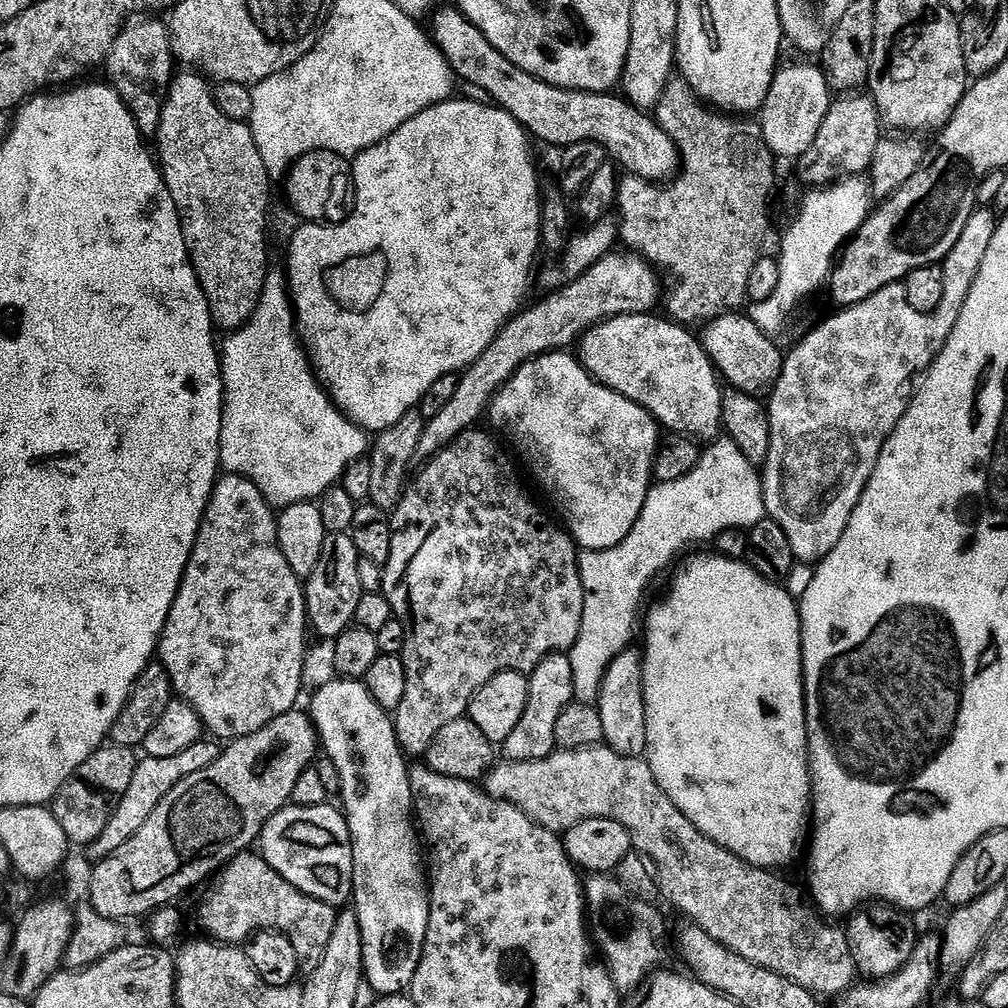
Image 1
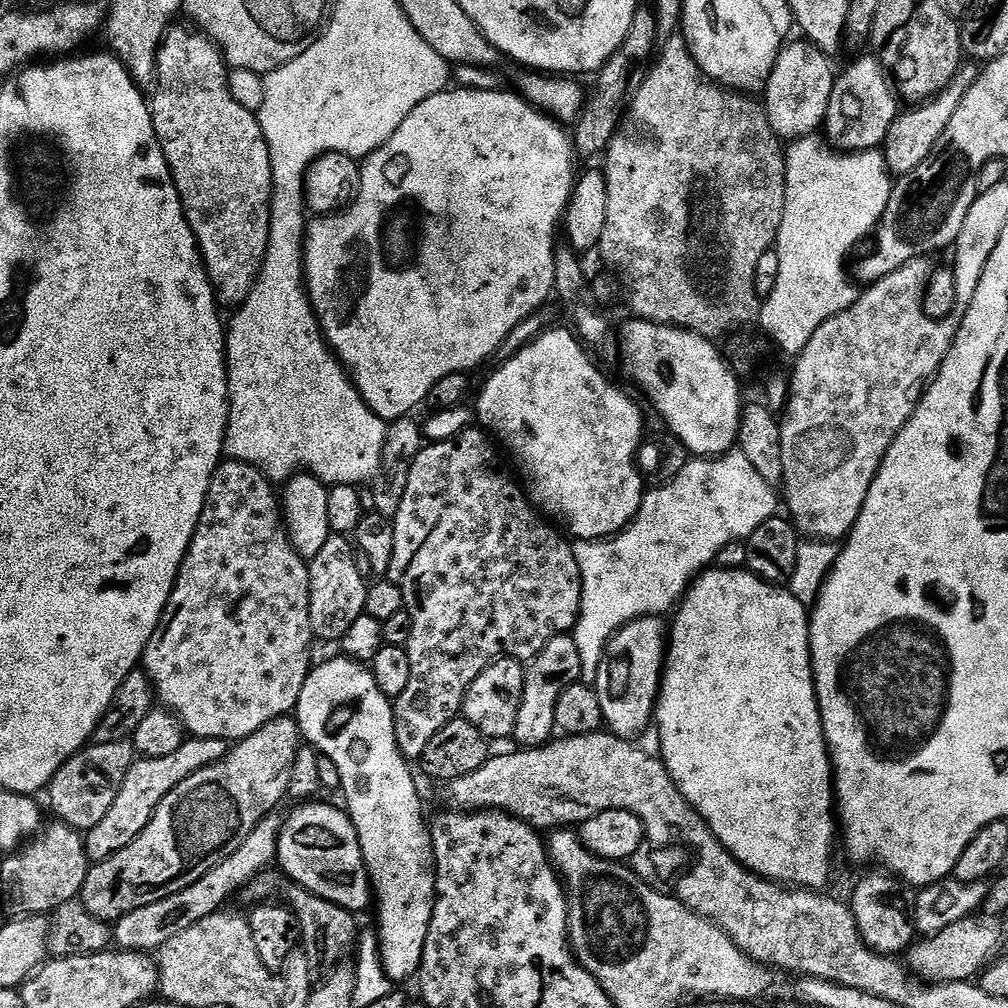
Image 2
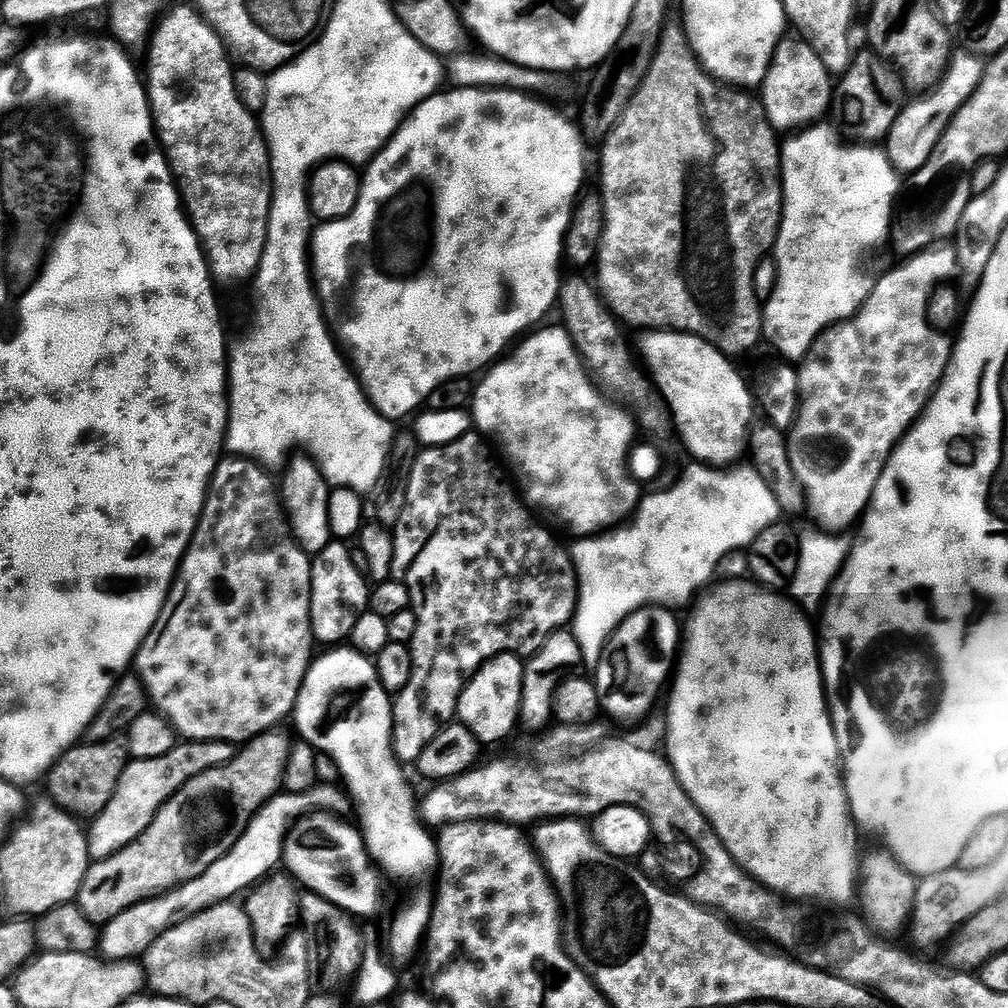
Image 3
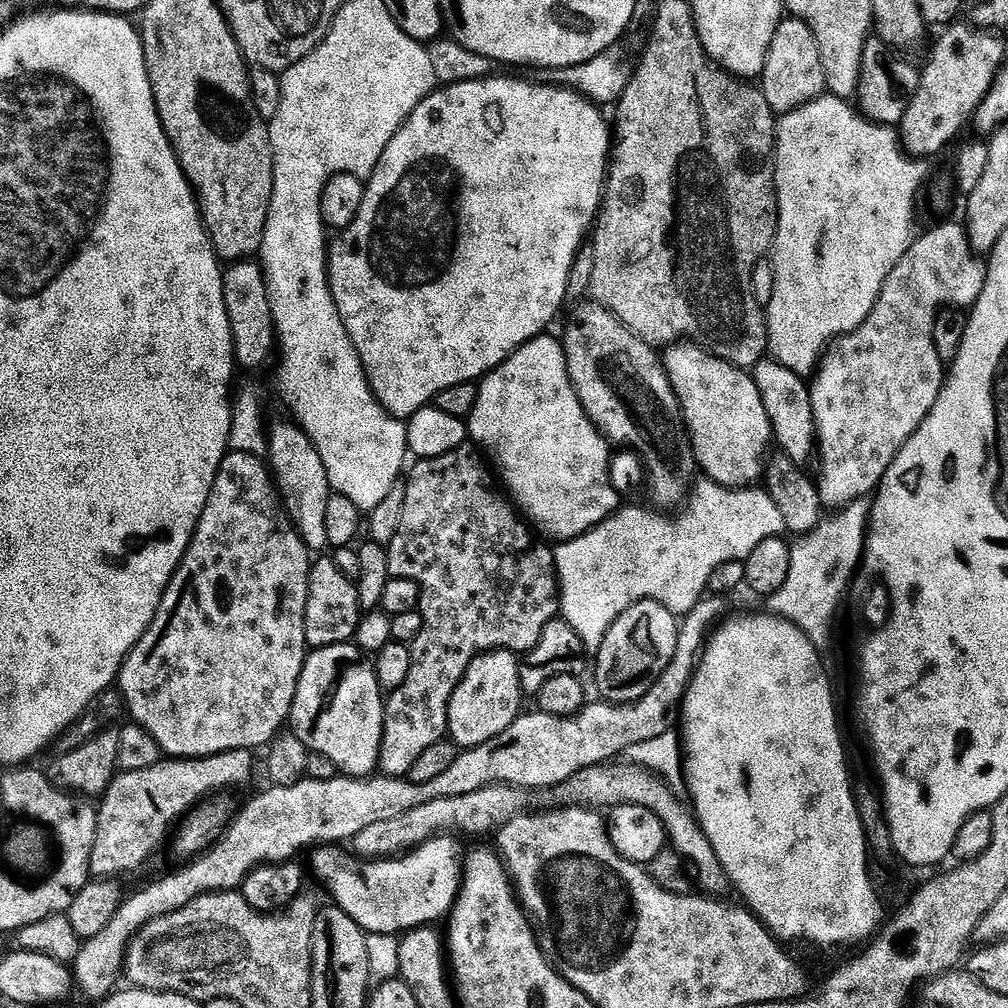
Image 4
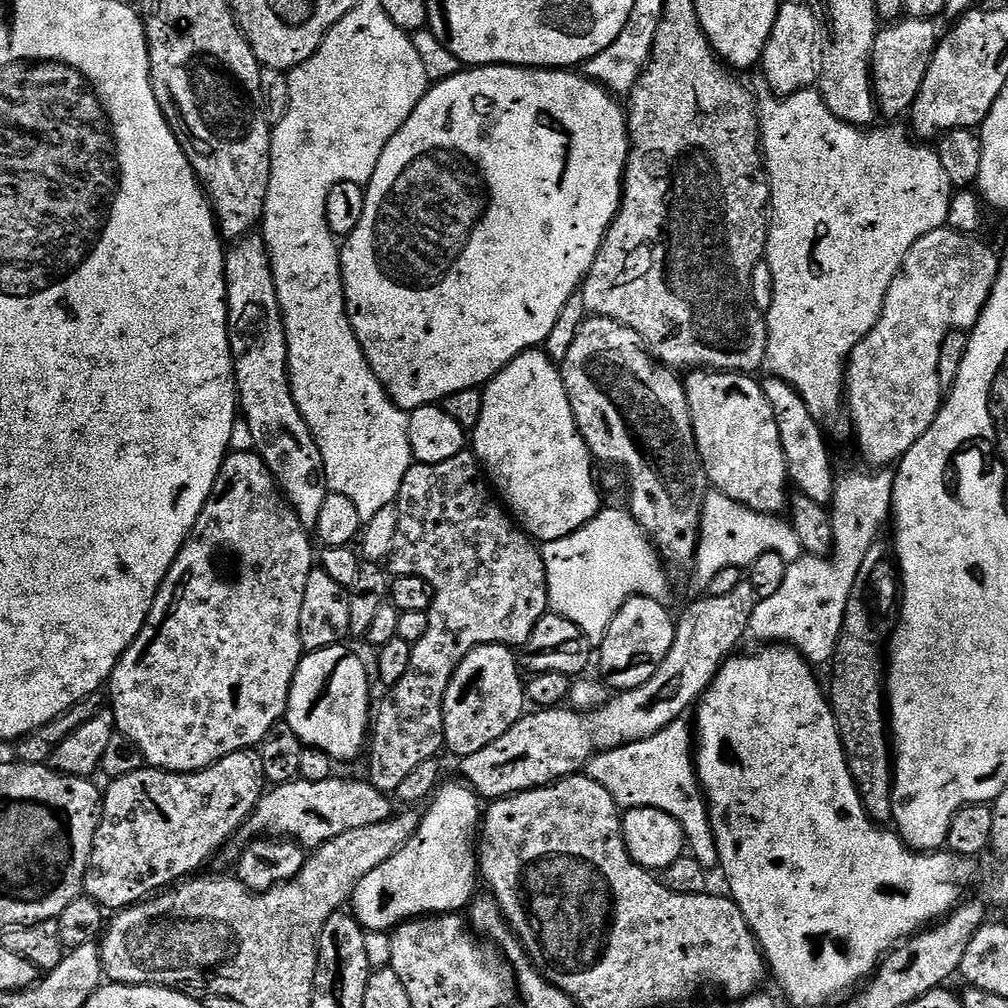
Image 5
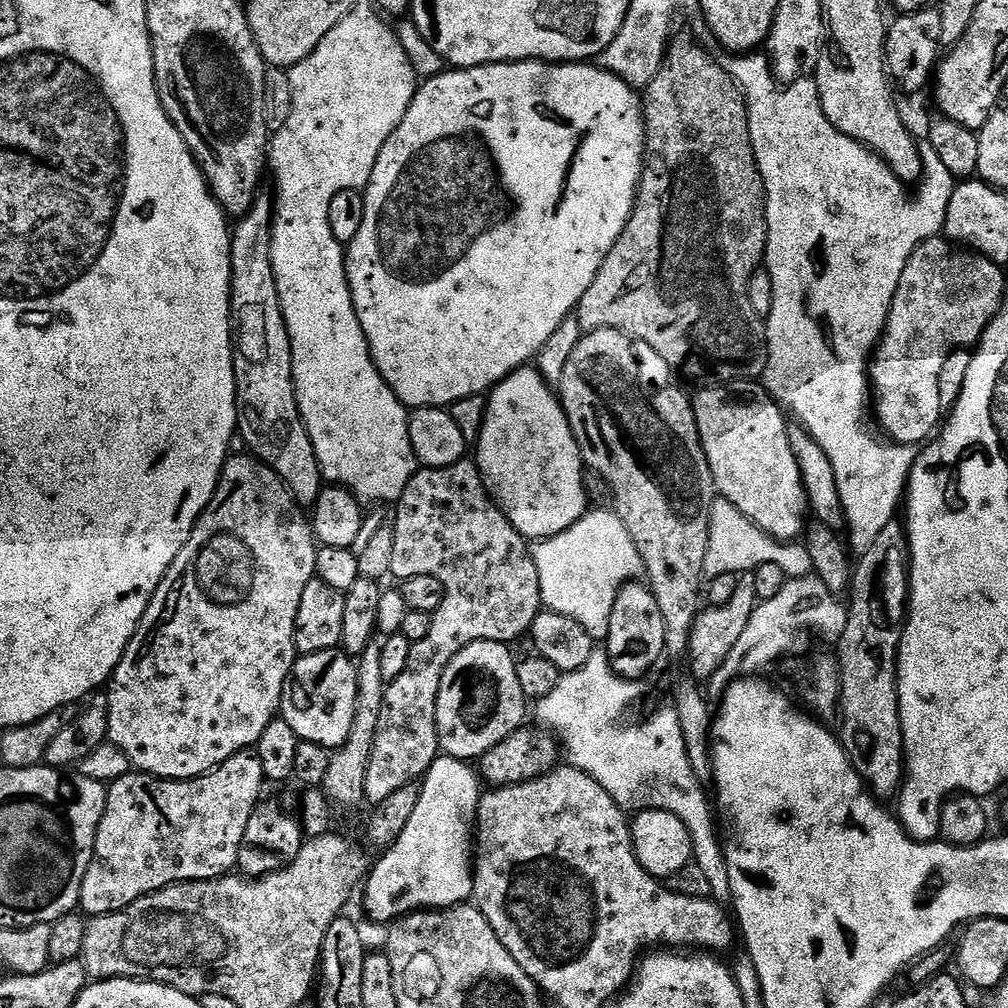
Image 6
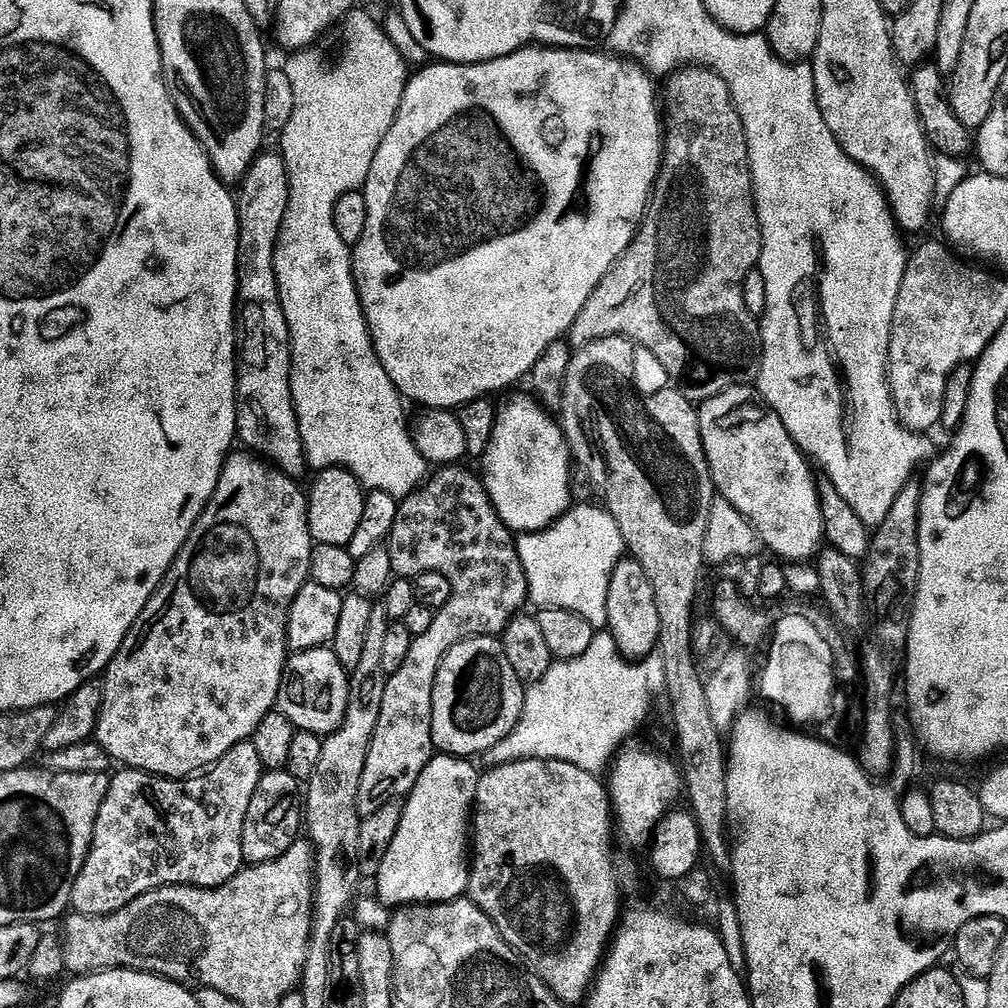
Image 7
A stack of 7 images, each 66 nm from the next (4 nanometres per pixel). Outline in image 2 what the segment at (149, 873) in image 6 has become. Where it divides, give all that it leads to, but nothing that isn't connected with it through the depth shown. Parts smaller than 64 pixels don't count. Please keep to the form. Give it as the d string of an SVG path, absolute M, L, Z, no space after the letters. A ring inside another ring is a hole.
M198 736L185 739L184 744L178 746L178 750L174 750L174 754L166 754L166 758L137 759L136 763L130 766L130 770L126 774L126 782L122 782L122 790L118 790L118 798L114 798L114 806L110 806L106 818L102 818L102 822L98 822L98 826L91 828L84 836L84 853L88 856L89 861L105 860L118 850L130 846L130 842L134 842L134 838L138 838L138 834L142 834L142 830L146 830L146 826L150 822L154 810L158 810L162 798L166 798L166 794L170 794L170 790L174 790L182 782L186 782L186 778L190 778L190 774L221 760L228 753L229 747L230 744L227 740Z

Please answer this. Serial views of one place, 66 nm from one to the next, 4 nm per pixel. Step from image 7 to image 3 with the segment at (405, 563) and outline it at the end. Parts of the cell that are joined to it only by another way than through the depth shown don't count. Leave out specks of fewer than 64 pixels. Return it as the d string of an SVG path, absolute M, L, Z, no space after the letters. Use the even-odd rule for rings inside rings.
M471 430L465 436L448 444L448 460L428 460L428 455L421 451L416 457L416 461L420 463L420 468L412 468L412 473L408 479L408 489L412 491L412 508L424 508L424 512L428 512L428 521L412 520L412 524L424 524L424 532L420 532L420 536L416 536L416 540L424 540L426 544L420 546L420 544L412 542L406 546L408 566L402 570L402 576L396 579L399 584L404 584L410 590L411 609L418 614L418 630L414 630L414 638L410 645L414 670L410 674L410 682L400 692L395 693L392 700L392 749L396 759L404 766L415 765L416 759L420 757L422 750L426 750L429 742L457 719L456 707L460 701L462 690L485 662L493 660L494 657L502 655L503 652L511 652L512 655L521 658L533 656L544 645L546 638L550 638L550 634L567 629L571 625L572 617L576 614L576 593L578 591L576 568L572 564L569 549L563 548L542 525L532 521L531 514L533 515L533 513L530 511L529 505L518 495L517 489L515 492L510 485L494 475L496 460L492 457L491 451L493 452L493 449L490 447L489 441ZM484 580L492 580L492 582L498 580L500 584L504 582L506 586L510 584L510 590L494 590L494 594L492 594L492 588L496 588L496 584L478 584Z

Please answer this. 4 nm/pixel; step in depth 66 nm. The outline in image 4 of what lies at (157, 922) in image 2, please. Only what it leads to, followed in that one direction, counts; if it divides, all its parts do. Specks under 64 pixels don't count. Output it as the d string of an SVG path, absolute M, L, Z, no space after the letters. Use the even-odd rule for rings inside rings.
M337 775L329 781L305 777L294 786L269 787L239 809L238 815L228 825L227 832L215 848L187 863L182 872L172 872L161 880L145 886L141 892L125 899L120 909L110 918L102 934L83 941L78 958L74 961L74 984L88 1000L103 1002L113 995L116 979L121 979L124 956L128 943L152 920L182 910L194 898L208 892L235 892L255 868L266 863L285 863L302 848L332 846L351 841L377 822L398 818L426 802L442 798L460 797L458 792L440 792L436 778L422 784L397 777L372 776L369 778Z

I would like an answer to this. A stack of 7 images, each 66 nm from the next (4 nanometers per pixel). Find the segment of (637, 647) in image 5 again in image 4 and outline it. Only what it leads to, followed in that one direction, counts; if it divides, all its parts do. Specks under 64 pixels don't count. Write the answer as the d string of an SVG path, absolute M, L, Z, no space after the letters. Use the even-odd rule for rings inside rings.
M653 600L631 604L610 626L602 646L594 653L596 688L609 704L633 704L654 686L657 678L670 666L678 646L678 617L666 606Z

